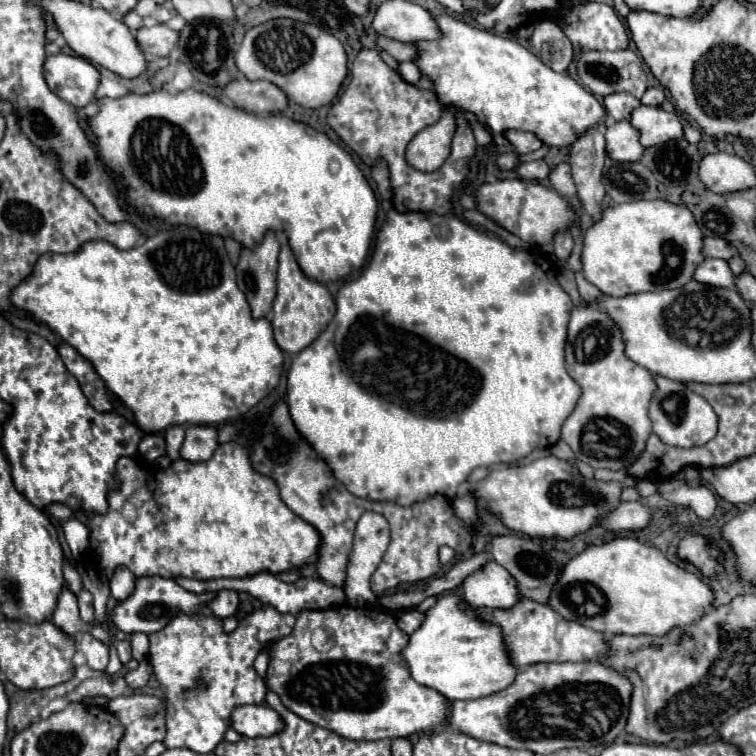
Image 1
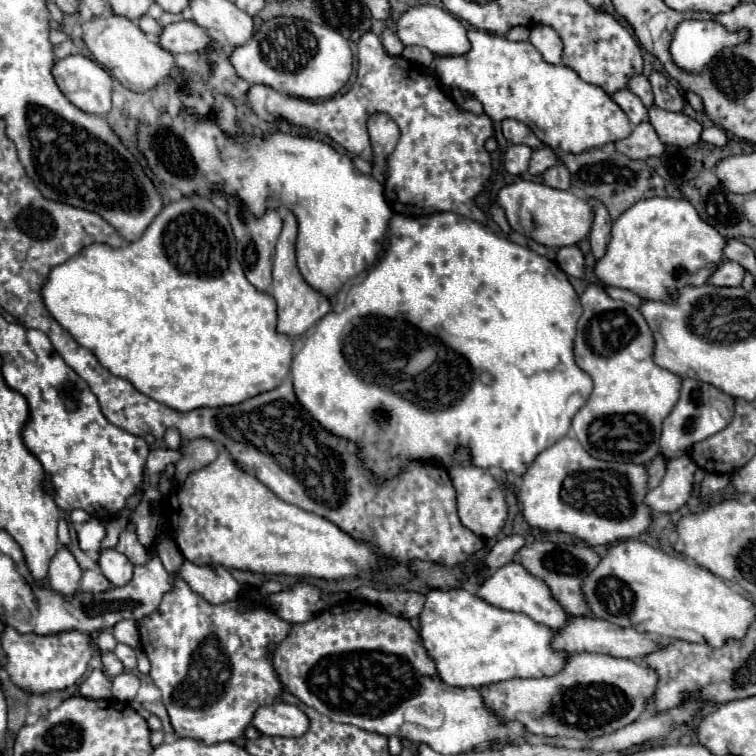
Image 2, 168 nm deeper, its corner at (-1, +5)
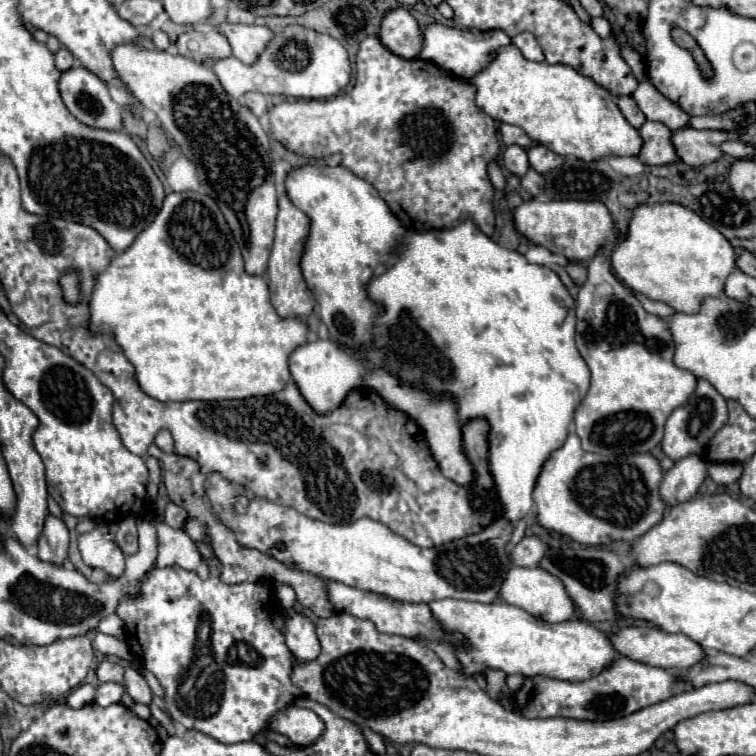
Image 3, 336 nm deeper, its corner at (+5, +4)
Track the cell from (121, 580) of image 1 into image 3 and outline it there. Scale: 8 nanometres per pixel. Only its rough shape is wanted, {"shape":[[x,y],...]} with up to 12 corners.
{"shape":[[102,523],[78,537],[86,565],[124,573],[124,555]]}

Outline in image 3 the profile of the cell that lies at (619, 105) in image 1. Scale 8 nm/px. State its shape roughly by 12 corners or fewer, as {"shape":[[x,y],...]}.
{"shape":[[616,97],[616,105],[628,123],[642,127],[646,117],[632,97]]}

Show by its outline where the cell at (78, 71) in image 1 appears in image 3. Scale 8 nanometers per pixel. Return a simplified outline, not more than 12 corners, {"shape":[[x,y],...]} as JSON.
{"shape":[[84,67],[60,77],[68,111],[84,125],[122,129],[122,107]]}

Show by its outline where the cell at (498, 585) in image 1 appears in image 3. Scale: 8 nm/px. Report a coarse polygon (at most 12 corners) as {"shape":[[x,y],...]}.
{"shape":[[542,567],[508,571],[500,599],[548,623],[576,607]]}

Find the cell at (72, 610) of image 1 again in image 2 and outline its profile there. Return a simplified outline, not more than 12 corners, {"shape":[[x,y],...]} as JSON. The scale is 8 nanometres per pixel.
{"shape":[[68,548],[50,562],[50,588],[64,598],[78,592],[82,570]]}

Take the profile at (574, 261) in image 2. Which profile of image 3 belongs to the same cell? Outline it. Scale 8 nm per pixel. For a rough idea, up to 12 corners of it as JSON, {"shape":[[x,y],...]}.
{"shape":[[580,263],[566,265],[568,275],[578,287],[586,281],[586,269]]}

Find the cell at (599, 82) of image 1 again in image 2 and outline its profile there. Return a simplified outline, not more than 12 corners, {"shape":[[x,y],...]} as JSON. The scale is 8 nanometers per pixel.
{"shape":[[634,74],[628,86],[640,96],[646,108],[654,104],[650,82],[644,74]]}

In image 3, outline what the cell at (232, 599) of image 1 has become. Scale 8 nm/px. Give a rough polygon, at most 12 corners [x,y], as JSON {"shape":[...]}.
{"shape":[[156,523],[156,567],[178,565],[208,575],[202,555],[182,529]]}

